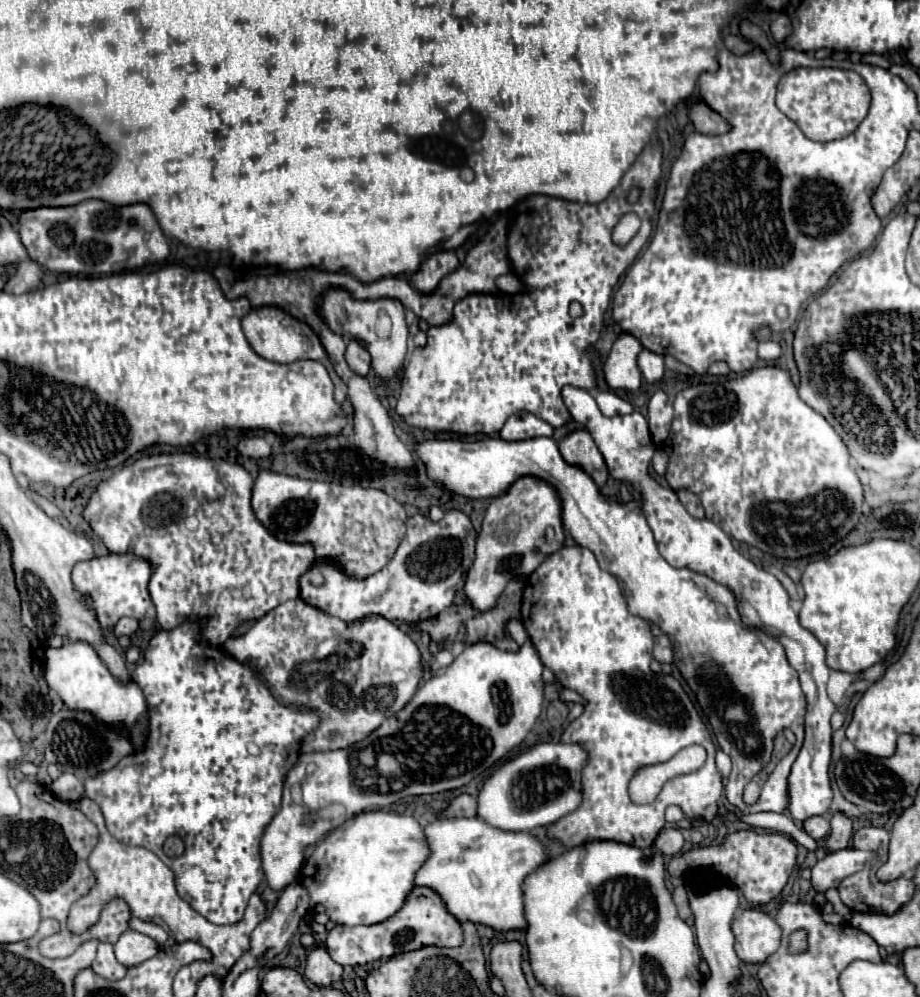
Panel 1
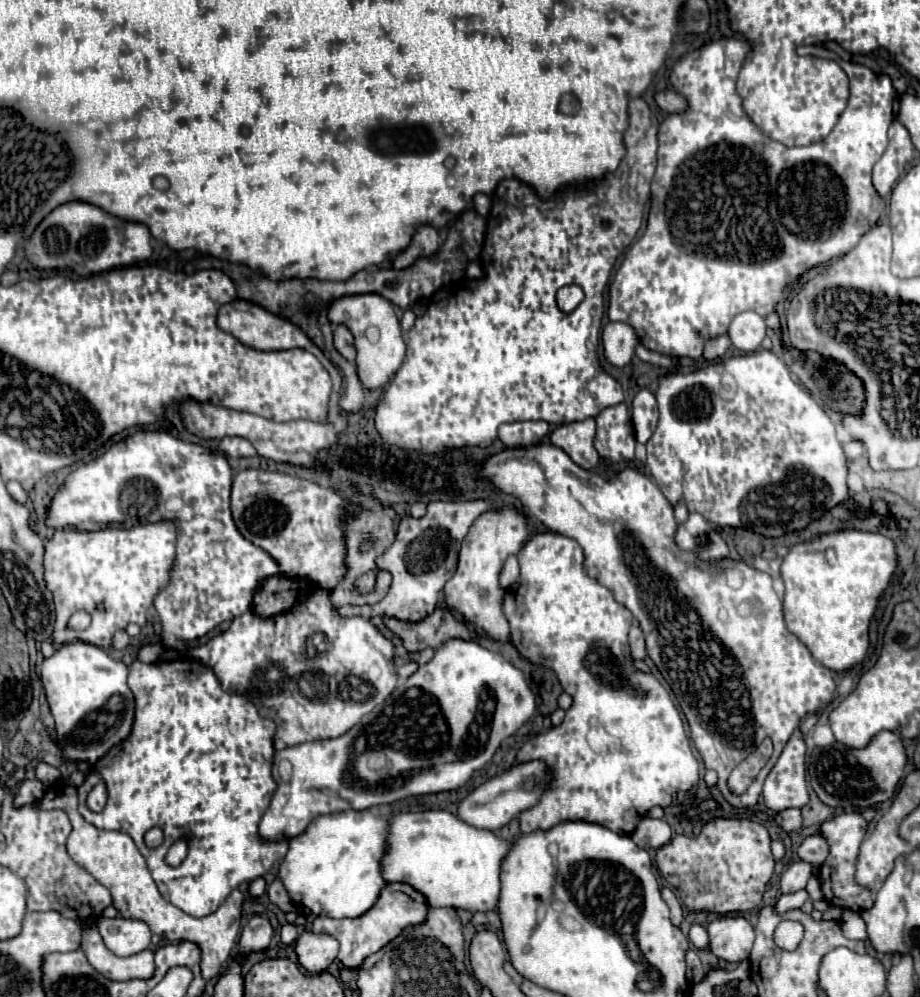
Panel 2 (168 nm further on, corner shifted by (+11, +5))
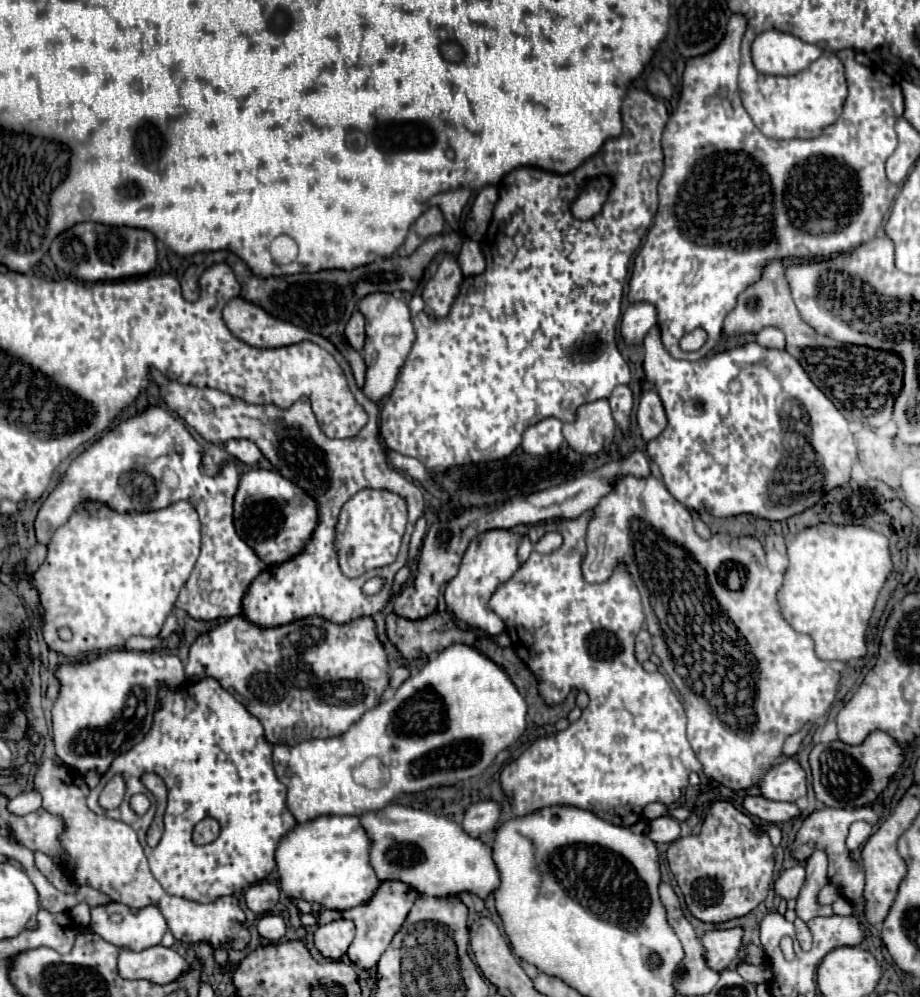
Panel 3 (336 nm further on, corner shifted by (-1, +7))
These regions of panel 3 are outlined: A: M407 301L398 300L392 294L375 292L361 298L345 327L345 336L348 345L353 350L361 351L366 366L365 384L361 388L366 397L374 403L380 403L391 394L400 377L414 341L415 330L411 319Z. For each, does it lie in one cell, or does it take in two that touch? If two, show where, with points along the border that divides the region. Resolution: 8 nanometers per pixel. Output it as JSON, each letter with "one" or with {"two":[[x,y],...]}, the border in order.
{"A":{"two":[[356,310],[363,315],[364,332],[366,334],[361,351]]}}

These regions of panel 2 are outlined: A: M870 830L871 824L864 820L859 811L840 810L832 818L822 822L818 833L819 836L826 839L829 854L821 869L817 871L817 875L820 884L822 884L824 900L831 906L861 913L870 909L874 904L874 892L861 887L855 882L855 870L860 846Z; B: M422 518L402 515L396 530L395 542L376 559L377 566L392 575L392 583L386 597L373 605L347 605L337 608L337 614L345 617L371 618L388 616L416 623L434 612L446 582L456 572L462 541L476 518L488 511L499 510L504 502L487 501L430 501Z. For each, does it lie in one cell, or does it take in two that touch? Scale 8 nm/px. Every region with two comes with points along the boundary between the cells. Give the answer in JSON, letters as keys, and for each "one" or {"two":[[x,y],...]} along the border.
{"A":"one","B":"one"}

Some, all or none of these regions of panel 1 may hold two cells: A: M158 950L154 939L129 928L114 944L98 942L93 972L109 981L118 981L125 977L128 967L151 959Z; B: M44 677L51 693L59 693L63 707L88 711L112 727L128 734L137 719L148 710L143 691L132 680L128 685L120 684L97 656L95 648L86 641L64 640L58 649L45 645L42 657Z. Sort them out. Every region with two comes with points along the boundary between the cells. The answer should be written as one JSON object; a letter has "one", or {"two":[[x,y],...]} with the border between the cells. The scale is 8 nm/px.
{"A":{"two":[[114,944],[114,956],[127,968]]},"B":"one"}

